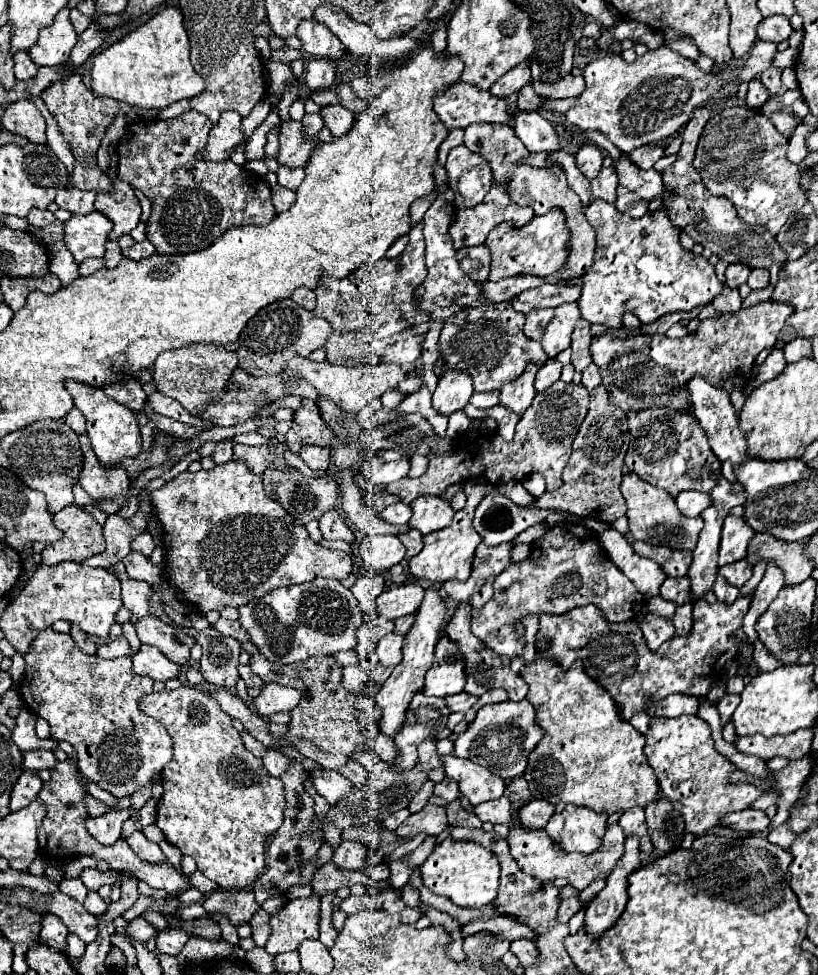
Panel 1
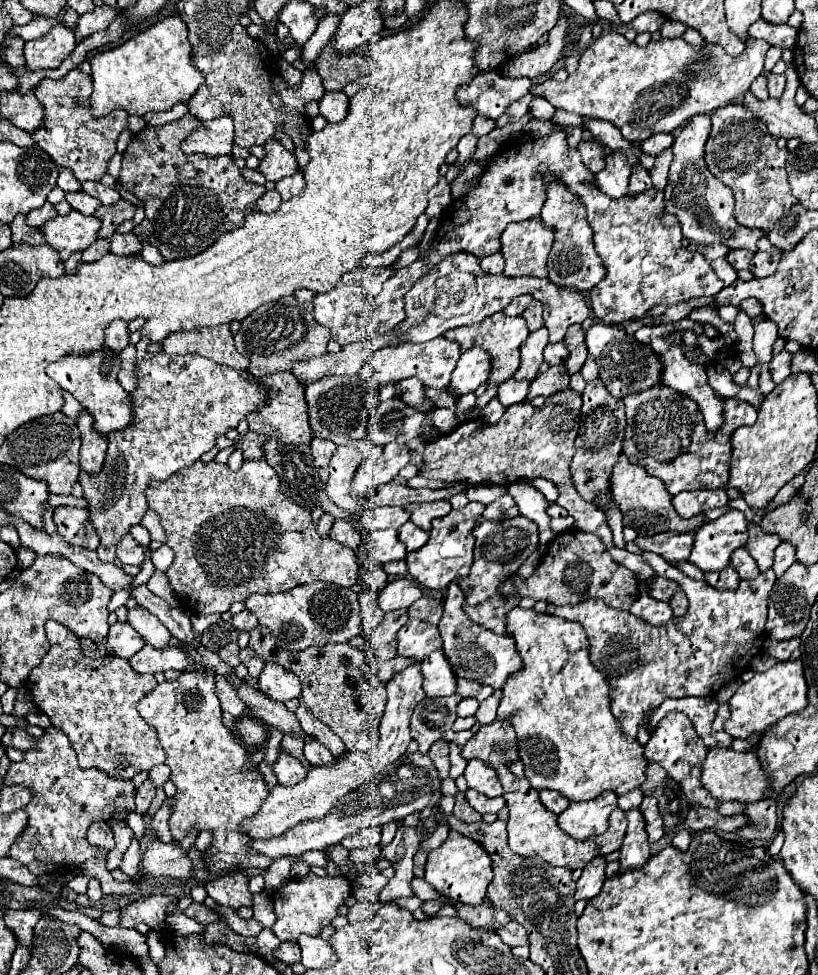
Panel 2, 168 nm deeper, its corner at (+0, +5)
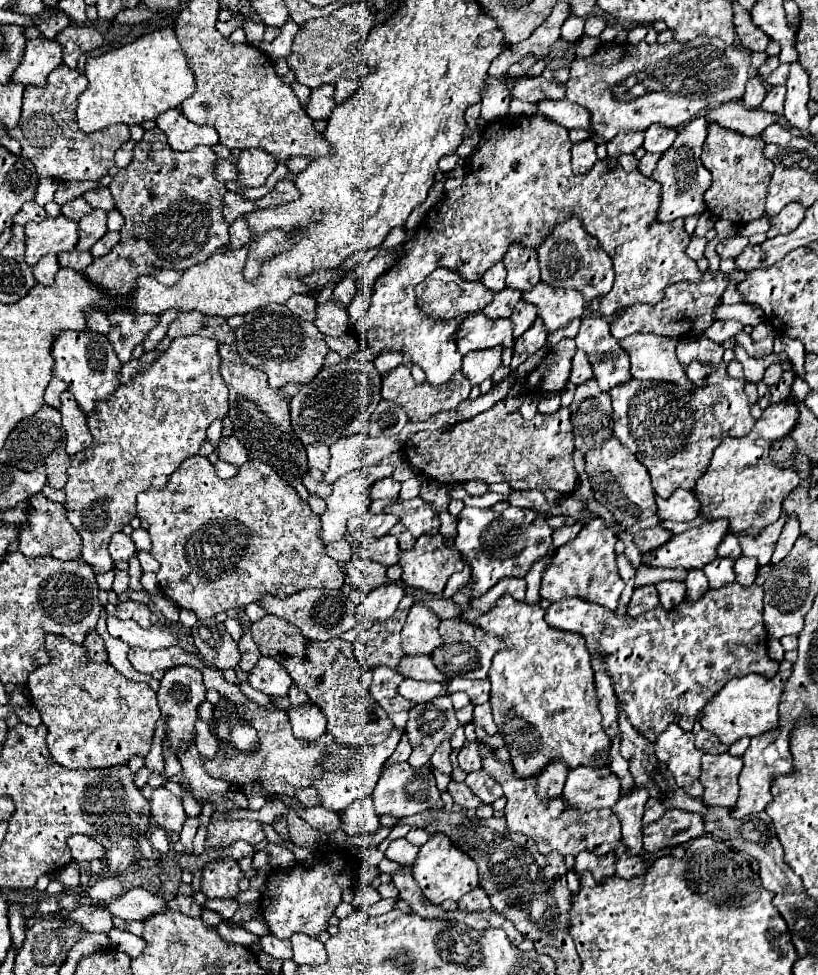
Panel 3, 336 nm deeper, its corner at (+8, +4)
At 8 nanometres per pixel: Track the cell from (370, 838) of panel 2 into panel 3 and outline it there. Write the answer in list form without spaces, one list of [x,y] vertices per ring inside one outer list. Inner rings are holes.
[[[365,796],[365,798],[357,798],[357,802],[353,802],[341,816],[343,820],[343,830],[349,836],[357,836],[363,832],[377,832],[379,828],[379,816],[373,810],[373,798]]]

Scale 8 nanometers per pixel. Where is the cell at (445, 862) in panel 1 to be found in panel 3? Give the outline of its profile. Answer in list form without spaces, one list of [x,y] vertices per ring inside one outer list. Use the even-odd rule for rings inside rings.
[[[445,834],[431,836],[419,848],[419,854],[417,854],[415,862],[413,862],[413,876],[415,876],[417,884],[419,884],[419,888],[423,890],[423,896],[431,904],[441,904],[447,898],[459,900],[463,894],[467,894],[467,892],[471,892],[473,888],[479,886],[477,864],[467,854],[463,854],[459,848],[455,848]]]

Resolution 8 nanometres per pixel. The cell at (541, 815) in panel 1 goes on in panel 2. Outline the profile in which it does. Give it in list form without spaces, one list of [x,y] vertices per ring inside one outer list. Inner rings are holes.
[[[539,791],[539,797],[541,797],[541,803],[545,805],[545,809],[549,809],[551,813],[561,813],[563,809],[567,809],[569,805],[569,799],[567,797],[561,797],[561,793],[549,793],[549,791]]]

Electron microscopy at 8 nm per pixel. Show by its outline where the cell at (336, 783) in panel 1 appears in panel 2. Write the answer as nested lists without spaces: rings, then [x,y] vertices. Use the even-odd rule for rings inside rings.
[[[315,739],[305,745],[305,759],[311,763],[311,767],[323,767],[323,765],[329,765],[331,761],[335,761],[335,757]]]

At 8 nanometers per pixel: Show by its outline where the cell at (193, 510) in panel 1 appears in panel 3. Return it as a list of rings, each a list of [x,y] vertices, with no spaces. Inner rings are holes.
[[[191,456],[173,472],[163,490],[149,490],[137,496],[137,516],[151,524],[151,556],[161,564],[157,572],[161,592],[179,608],[193,610],[197,618],[243,608],[265,594],[285,598],[305,588],[341,588],[345,580],[341,566],[327,556],[325,544],[317,534],[321,528],[319,516],[311,512],[293,486],[259,460],[247,460],[237,476],[221,480],[207,458]]]

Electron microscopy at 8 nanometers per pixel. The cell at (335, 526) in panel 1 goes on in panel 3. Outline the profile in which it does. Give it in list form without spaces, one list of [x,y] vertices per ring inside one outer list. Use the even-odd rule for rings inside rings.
[[[339,540],[339,542],[331,542],[327,544],[327,554],[337,560],[337,562],[347,562],[351,558],[351,546],[347,540]]]

